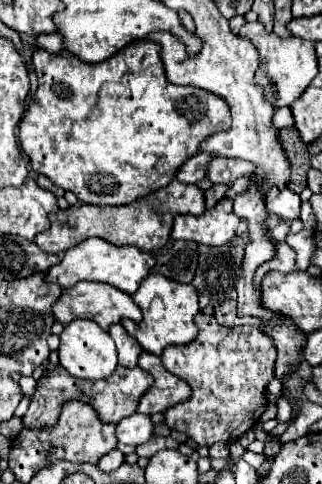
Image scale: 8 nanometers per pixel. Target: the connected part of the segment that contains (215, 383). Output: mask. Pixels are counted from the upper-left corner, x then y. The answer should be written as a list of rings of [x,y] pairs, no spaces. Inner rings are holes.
[[[198,314],[194,318],[198,326],[198,336],[186,344],[186,346],[168,346],[162,352],[162,362],[164,366],[178,378],[190,384],[192,396],[180,404],[170,406],[164,416],[166,416],[166,426],[170,430],[178,430],[192,438],[200,446],[212,446],[214,442],[236,442],[246,430],[254,428],[258,418],[262,416],[268,400],[266,400],[266,386],[274,374],[274,362],[276,362],[276,350],[274,350],[274,340],[264,334],[256,326],[222,326],[214,320],[214,316]]]

